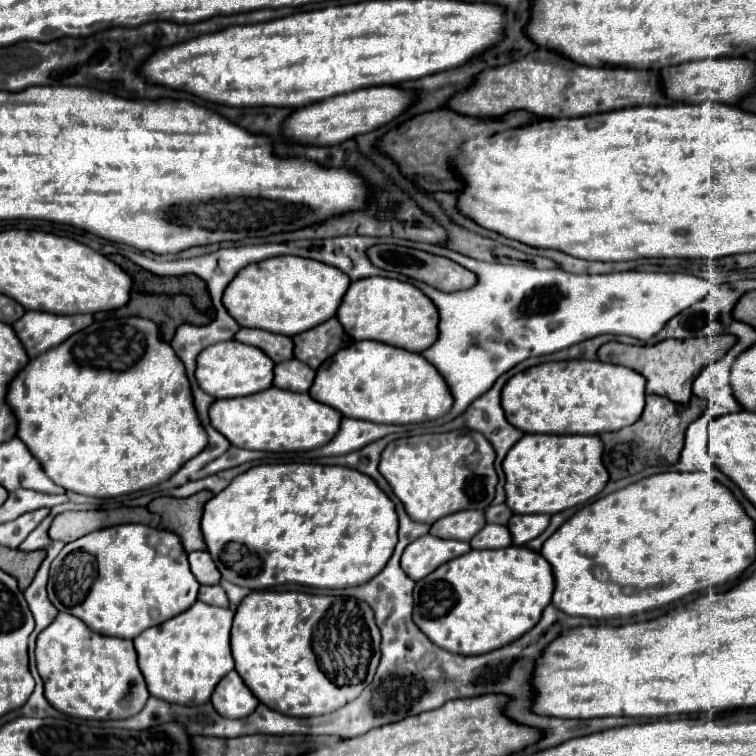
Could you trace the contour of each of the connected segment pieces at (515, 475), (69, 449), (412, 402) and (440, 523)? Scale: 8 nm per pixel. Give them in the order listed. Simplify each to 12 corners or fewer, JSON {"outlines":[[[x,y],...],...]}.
{"outlines":[[[525,434],[507,506],[557,514],[607,484],[598,435]],[[139,316],[29,360],[5,400],[47,476],[153,488],[207,446]],[[361,340],[309,396],[347,418],[427,422],[453,406],[421,354]],[[483,510],[439,518],[433,536],[471,540],[485,526]]]}

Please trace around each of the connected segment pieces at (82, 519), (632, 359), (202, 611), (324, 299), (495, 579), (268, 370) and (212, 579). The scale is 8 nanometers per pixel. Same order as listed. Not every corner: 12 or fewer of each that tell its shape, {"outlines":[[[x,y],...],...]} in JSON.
{"outlines":[[[147,508],[63,512],[51,540],[71,542],[123,522],[159,524]],[[735,336],[607,342],[601,362],[645,378],[645,392],[675,404],[691,380],[723,358]],[[195,602],[133,642],[151,696],[209,702],[233,612]],[[299,256],[245,266],[239,326],[295,336],[335,316],[351,280]],[[527,546],[471,550],[415,584],[439,648],[485,654],[551,602]],[[237,340],[207,346],[195,378],[213,398],[271,388],[273,362]],[[191,552],[189,564],[199,584],[219,584],[209,552]]]}

